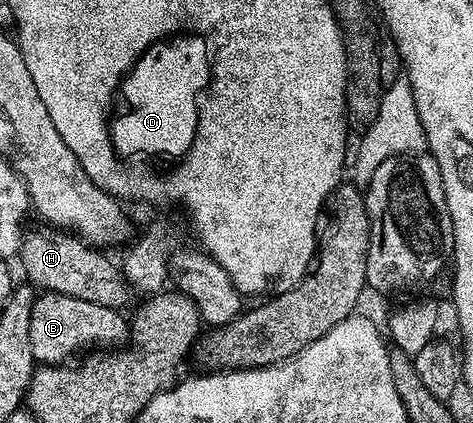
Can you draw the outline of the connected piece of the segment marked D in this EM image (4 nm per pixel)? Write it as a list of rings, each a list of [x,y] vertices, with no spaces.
[[[178,34],[168,37],[164,40],[157,41],[156,44],[150,46],[150,48],[144,52],[137,59],[136,64],[133,65],[133,69],[129,71],[128,76],[121,82],[119,89],[120,99],[125,99],[124,103],[129,108],[129,114],[126,115],[121,110],[121,124],[115,122],[115,126],[112,129],[113,133],[113,151],[118,156],[134,152],[136,154],[137,148],[145,148],[145,152],[181,152],[181,148],[185,148],[185,144],[189,144],[189,132],[193,132],[193,92],[197,92],[197,88],[201,88],[201,84],[209,84],[209,77],[211,75],[211,57],[209,54],[209,48],[205,45],[205,39],[202,36],[196,34]]]

